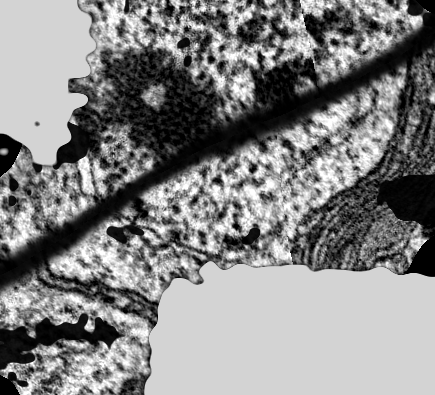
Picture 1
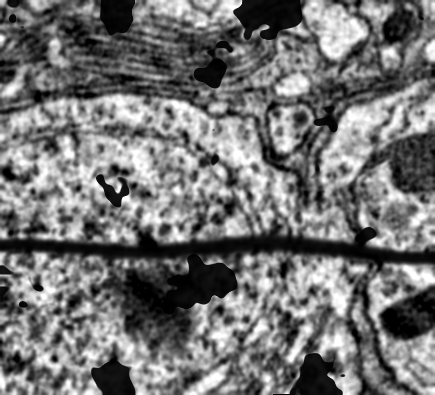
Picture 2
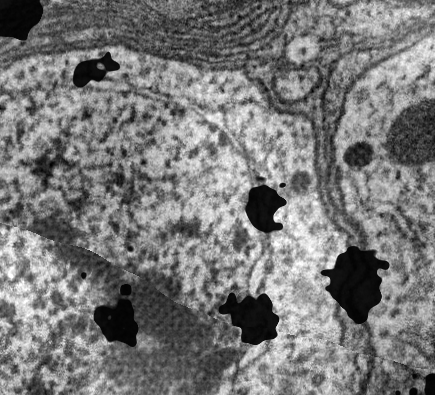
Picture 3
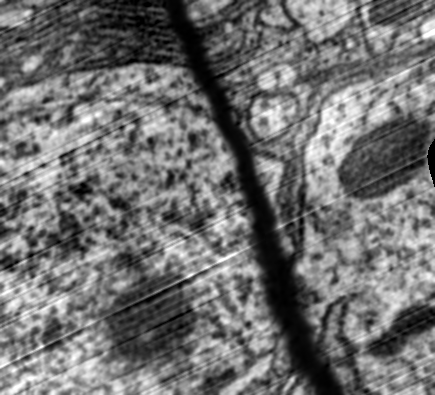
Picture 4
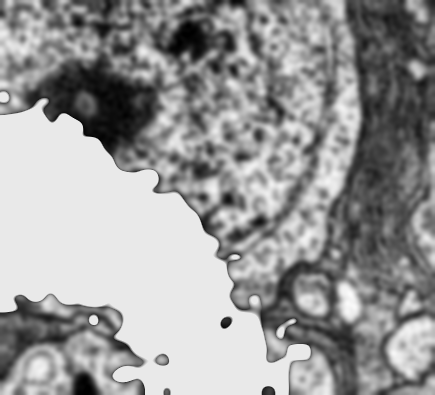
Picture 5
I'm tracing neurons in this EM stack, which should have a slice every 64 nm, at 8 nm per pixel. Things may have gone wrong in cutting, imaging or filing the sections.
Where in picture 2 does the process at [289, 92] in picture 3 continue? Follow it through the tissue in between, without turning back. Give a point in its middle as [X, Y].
[289, 125]

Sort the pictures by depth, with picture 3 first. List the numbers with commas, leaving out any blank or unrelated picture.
3, 1, 5, 4, 2

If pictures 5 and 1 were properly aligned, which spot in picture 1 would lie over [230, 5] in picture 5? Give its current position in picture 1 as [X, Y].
[330, 34]

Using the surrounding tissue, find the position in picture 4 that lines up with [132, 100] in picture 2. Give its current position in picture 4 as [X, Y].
[159, 74]

